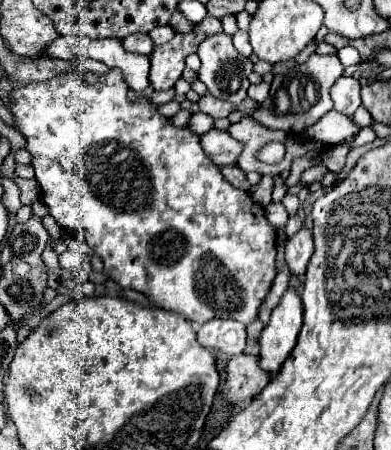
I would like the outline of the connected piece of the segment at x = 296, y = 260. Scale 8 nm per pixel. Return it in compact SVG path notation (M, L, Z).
M303 228L291 240L287 240L287 244L285 244L285 262L287 262L293 276L299 278L299 276L305 274L311 254L313 254L311 230Z

